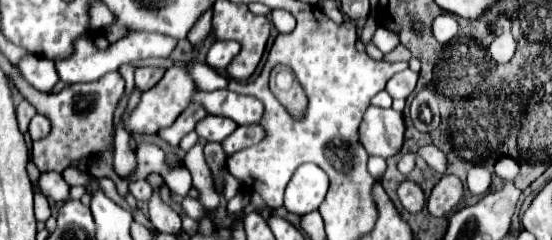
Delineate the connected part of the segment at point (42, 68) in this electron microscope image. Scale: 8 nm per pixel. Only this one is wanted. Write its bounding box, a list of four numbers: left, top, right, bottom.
[19,56,59,92]

